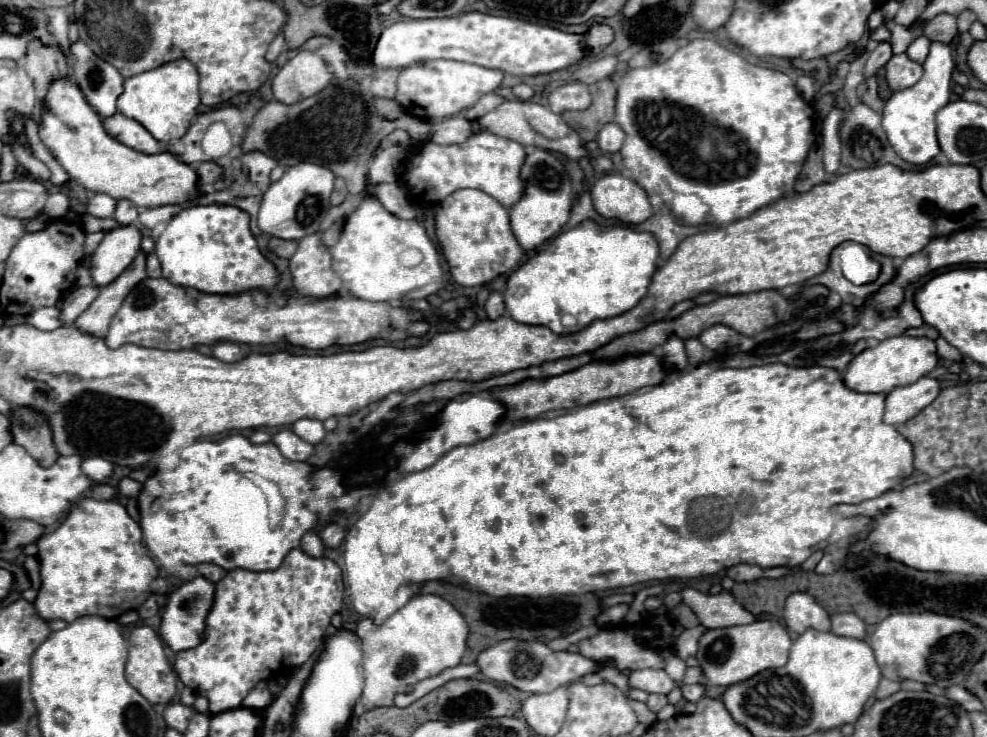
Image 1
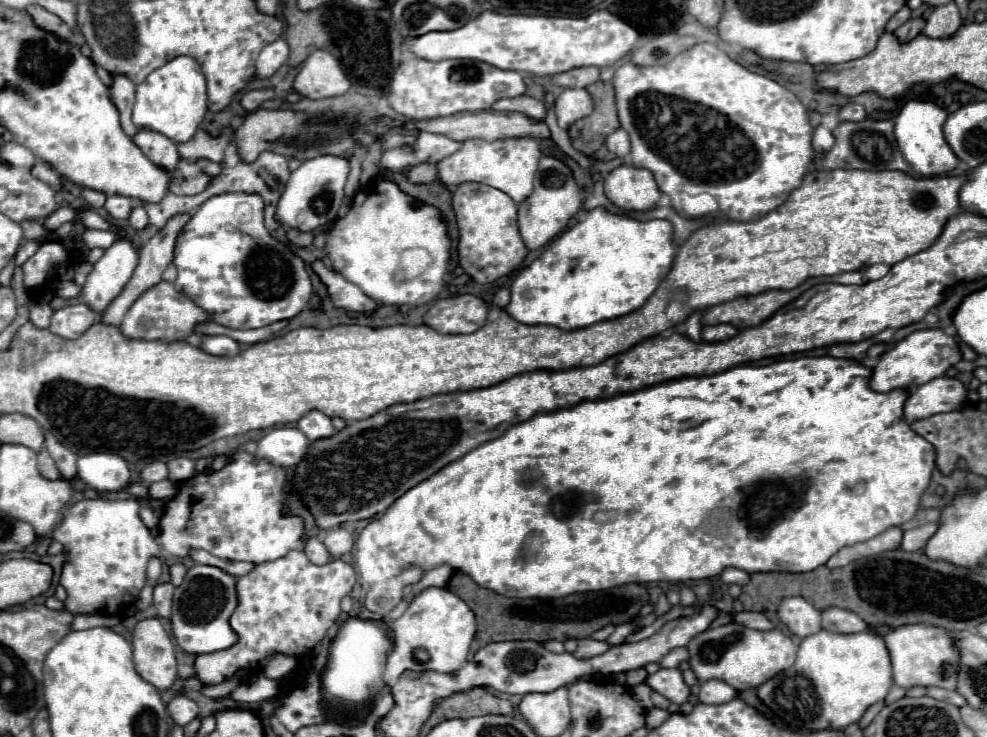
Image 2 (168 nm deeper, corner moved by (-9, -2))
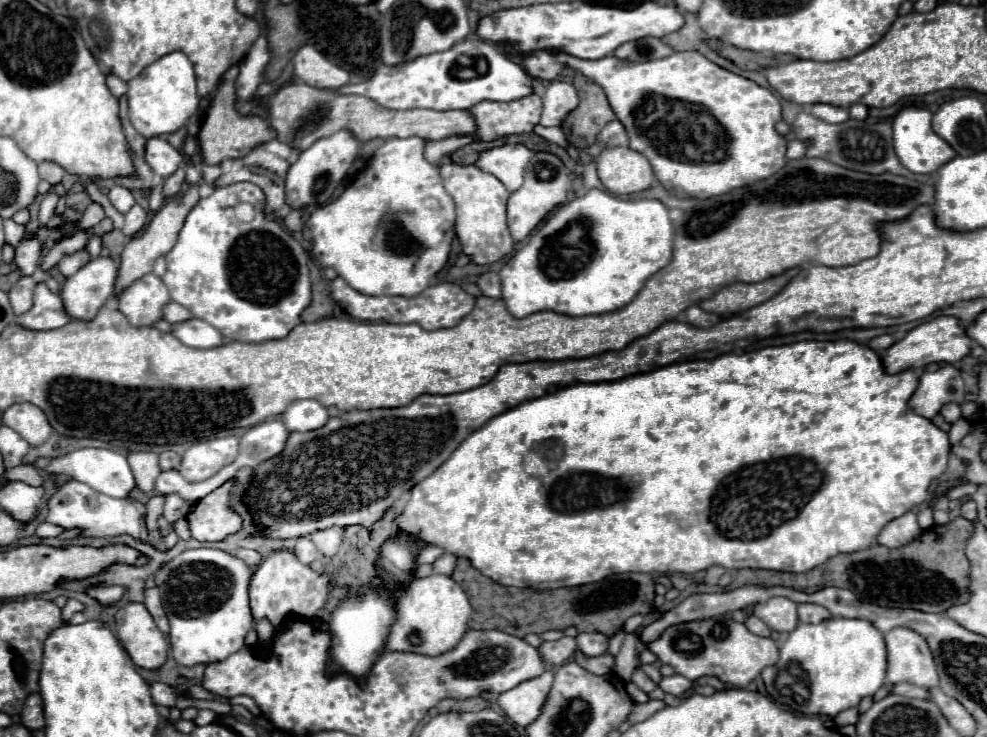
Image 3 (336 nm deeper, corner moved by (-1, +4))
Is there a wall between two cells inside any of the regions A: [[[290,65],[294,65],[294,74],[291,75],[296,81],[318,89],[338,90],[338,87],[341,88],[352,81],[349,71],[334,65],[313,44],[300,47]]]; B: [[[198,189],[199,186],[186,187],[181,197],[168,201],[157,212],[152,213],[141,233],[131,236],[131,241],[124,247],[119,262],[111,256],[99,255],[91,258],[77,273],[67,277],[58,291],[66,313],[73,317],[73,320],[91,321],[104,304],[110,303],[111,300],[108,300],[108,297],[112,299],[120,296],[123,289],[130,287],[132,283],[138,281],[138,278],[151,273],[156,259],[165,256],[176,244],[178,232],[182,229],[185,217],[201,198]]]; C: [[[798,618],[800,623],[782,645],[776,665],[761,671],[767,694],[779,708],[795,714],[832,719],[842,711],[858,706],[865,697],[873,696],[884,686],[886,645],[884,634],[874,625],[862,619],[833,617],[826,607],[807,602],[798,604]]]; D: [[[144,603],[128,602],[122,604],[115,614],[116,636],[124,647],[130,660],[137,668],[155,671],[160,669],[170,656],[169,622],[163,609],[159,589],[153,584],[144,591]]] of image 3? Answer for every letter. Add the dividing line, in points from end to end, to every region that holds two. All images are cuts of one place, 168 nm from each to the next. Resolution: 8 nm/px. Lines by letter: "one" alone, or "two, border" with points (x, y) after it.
A: one
B: two, border (119, 262), (114, 291), (112, 293), (113, 296)
C: two, border (833, 617), (817, 623), (800, 623)
D: two, border (143, 604), (155, 625), (166, 636)

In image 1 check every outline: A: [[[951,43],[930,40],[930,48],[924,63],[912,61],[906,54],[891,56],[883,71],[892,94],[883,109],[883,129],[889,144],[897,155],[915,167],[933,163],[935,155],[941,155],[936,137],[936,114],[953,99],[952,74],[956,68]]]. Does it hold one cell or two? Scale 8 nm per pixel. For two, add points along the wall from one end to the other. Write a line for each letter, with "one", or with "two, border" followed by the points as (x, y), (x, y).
A: two, border (922, 63), (922, 75), (916, 83), (907, 88), (892, 92)

